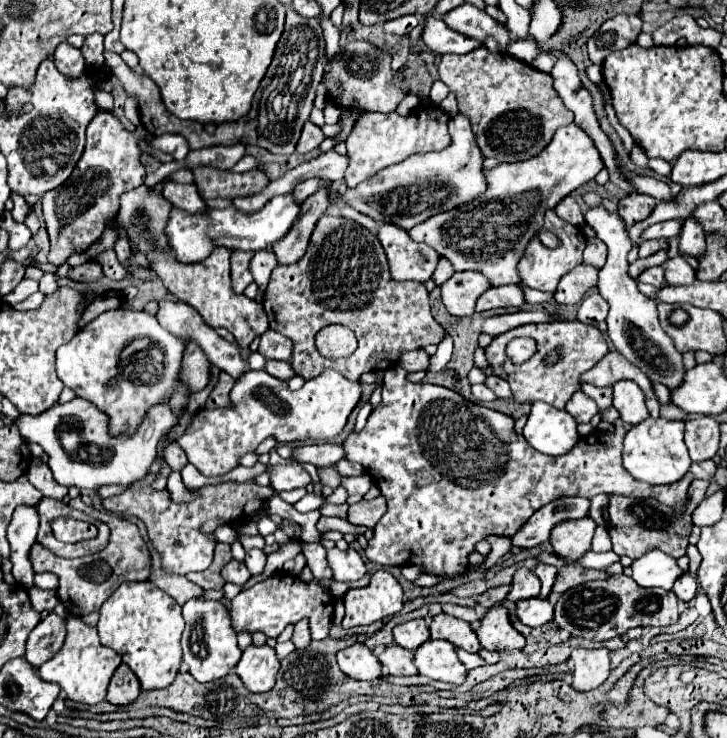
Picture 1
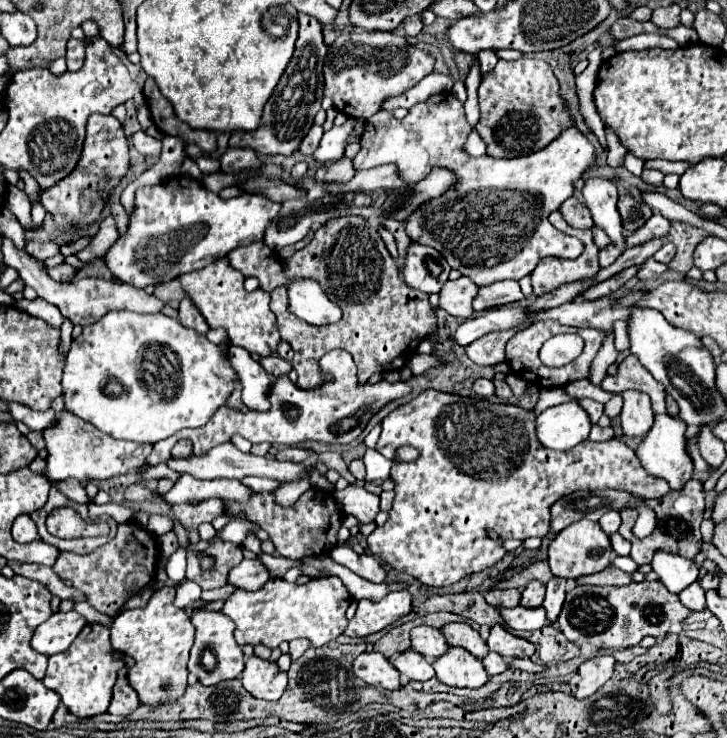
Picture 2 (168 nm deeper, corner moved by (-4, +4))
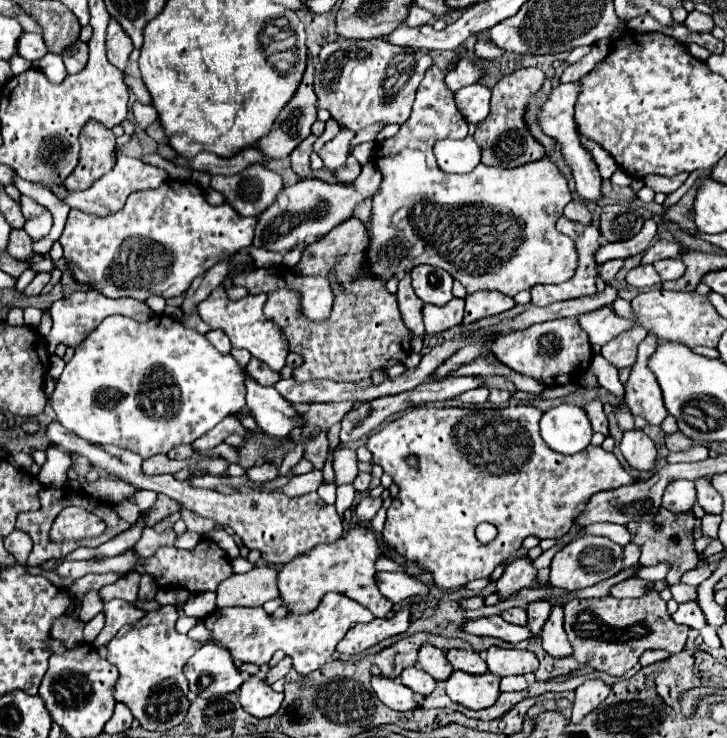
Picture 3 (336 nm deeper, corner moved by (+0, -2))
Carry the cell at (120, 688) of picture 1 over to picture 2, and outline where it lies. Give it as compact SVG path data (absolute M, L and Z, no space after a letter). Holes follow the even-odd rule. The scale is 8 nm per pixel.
M128 658L126 666L118 672L118 680L116 680L116 686L114 686L114 696L112 696L112 702L110 702L110 708L108 708L110 714L128 716L128 714L132 714L140 706L138 694L134 694L134 690L126 682L126 672L128 672L130 664L132 664L132 660Z

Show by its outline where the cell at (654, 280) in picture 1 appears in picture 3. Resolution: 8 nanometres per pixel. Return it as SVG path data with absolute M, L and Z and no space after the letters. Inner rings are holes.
M640 264L636 268L632 268L626 276L626 282L634 288L646 288L646 286L656 286L662 282L662 278L658 276L658 272L654 270L652 264Z

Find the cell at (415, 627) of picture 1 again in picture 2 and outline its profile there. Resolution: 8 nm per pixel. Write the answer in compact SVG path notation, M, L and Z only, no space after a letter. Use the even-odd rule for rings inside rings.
M418 626L410 634L412 634L412 648L422 656L426 656L428 660L436 660L448 650L448 644L440 630L434 630L430 626Z

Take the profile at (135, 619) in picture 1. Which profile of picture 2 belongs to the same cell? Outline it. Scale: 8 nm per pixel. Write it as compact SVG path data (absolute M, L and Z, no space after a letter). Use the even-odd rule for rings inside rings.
M172 586L156 590L144 608L120 612L110 630L112 648L134 658L136 664L128 670L128 682L140 696L140 702L148 706L176 702L188 686L186 664L194 644L194 626L188 614L174 606L174 592Z

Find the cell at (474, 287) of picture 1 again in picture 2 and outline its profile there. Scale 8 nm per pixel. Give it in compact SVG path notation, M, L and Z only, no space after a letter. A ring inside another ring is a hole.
M462 276L458 280L448 280L446 286L442 286L440 290L440 302L438 308L446 310L450 316L456 318L470 318L474 314L472 310L472 300L478 292L478 286L474 282L470 282L470 278Z

